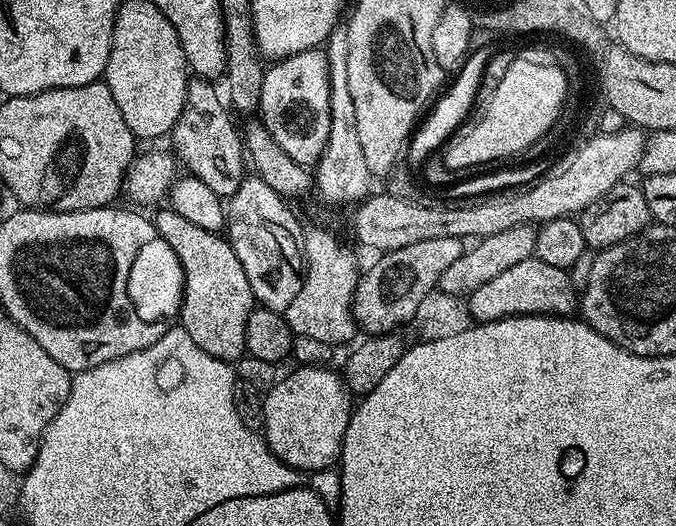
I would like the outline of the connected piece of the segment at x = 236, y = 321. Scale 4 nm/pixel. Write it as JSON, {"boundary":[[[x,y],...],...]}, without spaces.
{"boundary":[[[170,206],[160,210],[154,216],[156,229],[166,238],[184,271],[184,301],[180,303],[179,323],[206,354],[229,362],[239,360],[246,352],[246,322],[254,307],[254,297],[250,278],[246,278],[238,254],[234,254],[232,245],[221,233],[194,226],[194,222],[182,218]]]}

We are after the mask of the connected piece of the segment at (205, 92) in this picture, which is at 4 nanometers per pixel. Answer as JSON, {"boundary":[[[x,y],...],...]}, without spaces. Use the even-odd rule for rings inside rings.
{"boundary":[[[189,79],[186,102],[182,106],[182,114],[178,114],[178,122],[172,127],[170,141],[172,140],[171,147],[179,163],[183,167],[185,164],[188,167],[185,169],[191,175],[206,182],[206,186],[210,186],[214,194],[231,198],[246,175],[246,149],[241,129],[236,129],[236,124],[232,121],[233,113],[222,99],[221,89],[219,92],[216,87],[210,80]]]}

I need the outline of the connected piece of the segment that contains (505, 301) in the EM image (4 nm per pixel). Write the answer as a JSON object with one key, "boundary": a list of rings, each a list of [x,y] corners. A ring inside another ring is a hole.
{"boundary":[[[531,258],[517,262],[502,274],[496,275],[473,292],[467,293],[469,314],[473,321],[488,324],[492,320],[505,320],[508,316],[570,316],[578,308],[578,288],[572,285],[567,271],[558,266],[549,266],[546,262]]]}

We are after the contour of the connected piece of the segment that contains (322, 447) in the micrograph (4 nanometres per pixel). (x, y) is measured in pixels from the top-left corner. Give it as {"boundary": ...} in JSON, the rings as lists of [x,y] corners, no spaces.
{"boundary":[[[296,366],[289,376],[281,375],[273,388],[263,393],[264,422],[262,435],[270,450],[284,464],[297,472],[311,474],[331,469],[337,463],[340,447],[346,438],[346,426],[354,407],[354,397],[348,390],[344,377],[339,371],[331,372],[328,366]]]}

